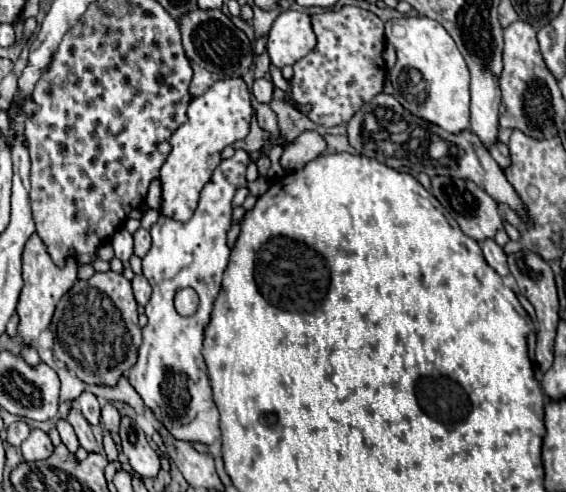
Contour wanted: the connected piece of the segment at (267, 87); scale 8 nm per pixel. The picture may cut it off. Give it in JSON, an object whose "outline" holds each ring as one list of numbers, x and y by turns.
{"outline":[[257,79,253,83,253,97,259,101,259,103,269,103,271,97,273,97,273,83,269,79]]}

